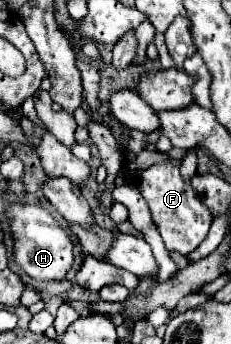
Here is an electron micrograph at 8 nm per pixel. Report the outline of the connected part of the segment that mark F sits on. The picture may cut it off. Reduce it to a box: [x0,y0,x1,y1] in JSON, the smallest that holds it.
[139,159,213,255]

